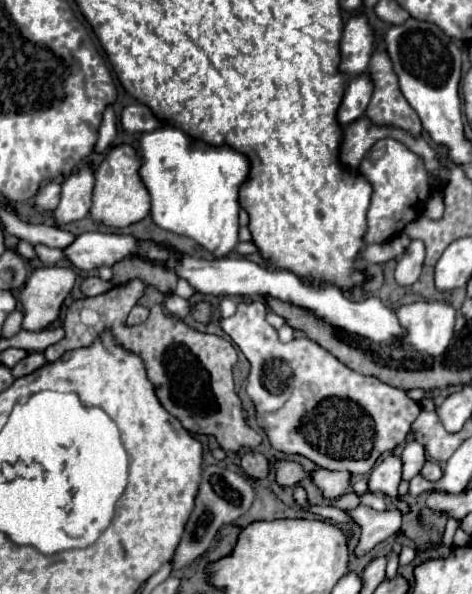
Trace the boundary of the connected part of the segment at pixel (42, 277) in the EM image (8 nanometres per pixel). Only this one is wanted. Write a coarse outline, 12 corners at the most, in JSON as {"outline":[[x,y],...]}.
{"outline":[[67,266],[35,268],[23,290],[23,330],[59,318],[75,284]]}

